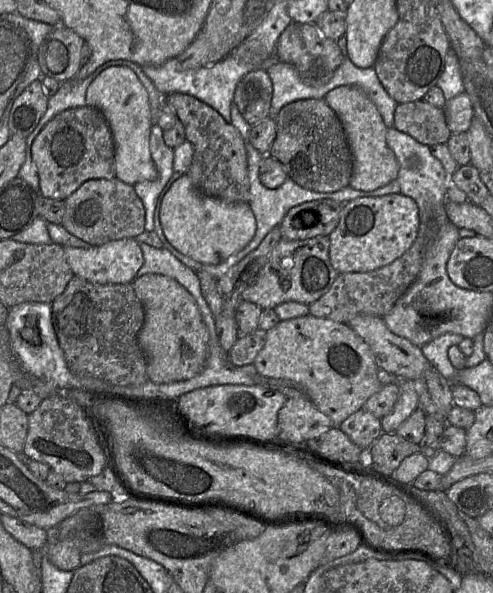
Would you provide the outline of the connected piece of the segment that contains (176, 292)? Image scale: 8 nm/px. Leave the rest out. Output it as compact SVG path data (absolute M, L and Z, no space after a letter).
M145 274L135 278L132 286L145 311L138 342L146 358L148 379L164 384L198 375L206 366L209 332L194 297L177 280L163 274Z

